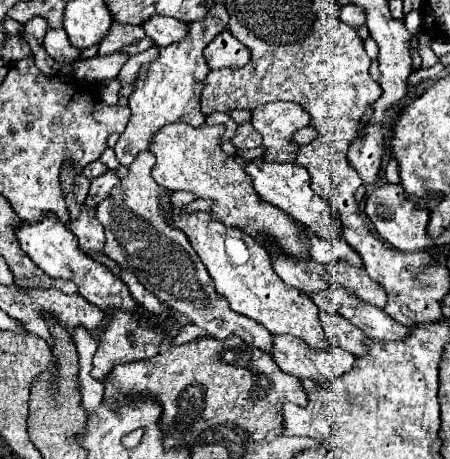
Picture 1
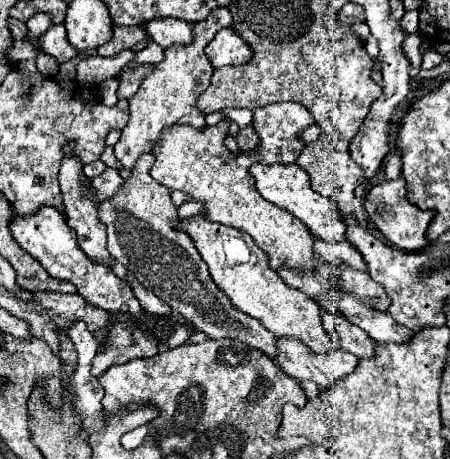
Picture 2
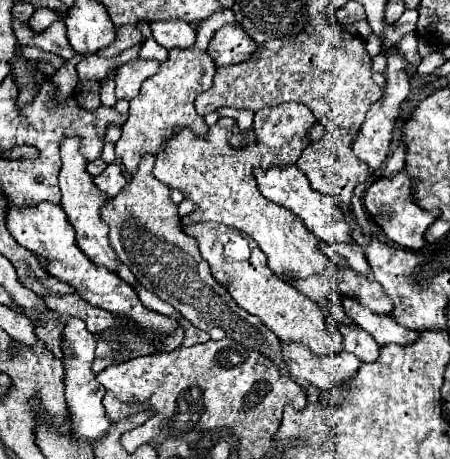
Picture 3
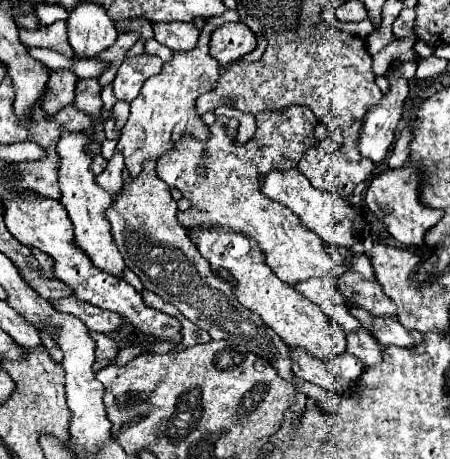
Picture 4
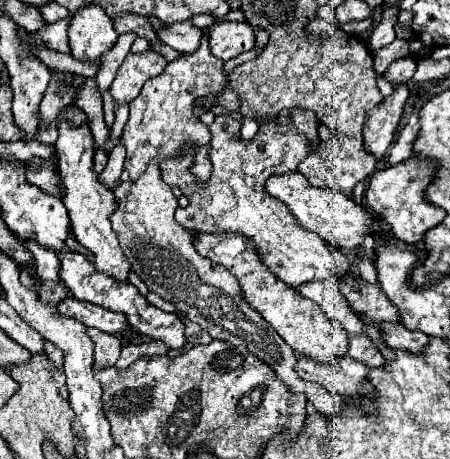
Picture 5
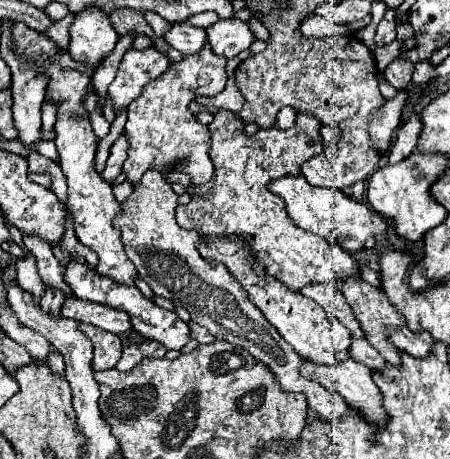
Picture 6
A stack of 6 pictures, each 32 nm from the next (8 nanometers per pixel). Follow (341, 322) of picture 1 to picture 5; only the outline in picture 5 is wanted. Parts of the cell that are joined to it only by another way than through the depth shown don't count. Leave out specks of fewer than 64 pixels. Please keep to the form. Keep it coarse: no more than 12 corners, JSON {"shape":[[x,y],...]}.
{"shape":[[364,332],[348,338],[348,354],[370,368],[384,364]]}

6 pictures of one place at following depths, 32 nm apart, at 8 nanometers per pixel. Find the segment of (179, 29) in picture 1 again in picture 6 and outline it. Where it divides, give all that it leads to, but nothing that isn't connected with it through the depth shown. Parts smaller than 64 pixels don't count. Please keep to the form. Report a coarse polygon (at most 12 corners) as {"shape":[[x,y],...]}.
{"shape":[[190,22],[172,24],[164,40],[188,56],[206,40],[206,30]]}

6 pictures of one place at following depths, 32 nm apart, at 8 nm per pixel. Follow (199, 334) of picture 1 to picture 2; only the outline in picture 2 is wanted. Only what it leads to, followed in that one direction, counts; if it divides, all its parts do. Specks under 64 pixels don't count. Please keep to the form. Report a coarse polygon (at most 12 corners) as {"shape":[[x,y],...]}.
{"shape":[[189,325],[177,327],[168,339],[169,348],[184,344],[195,330]]}

